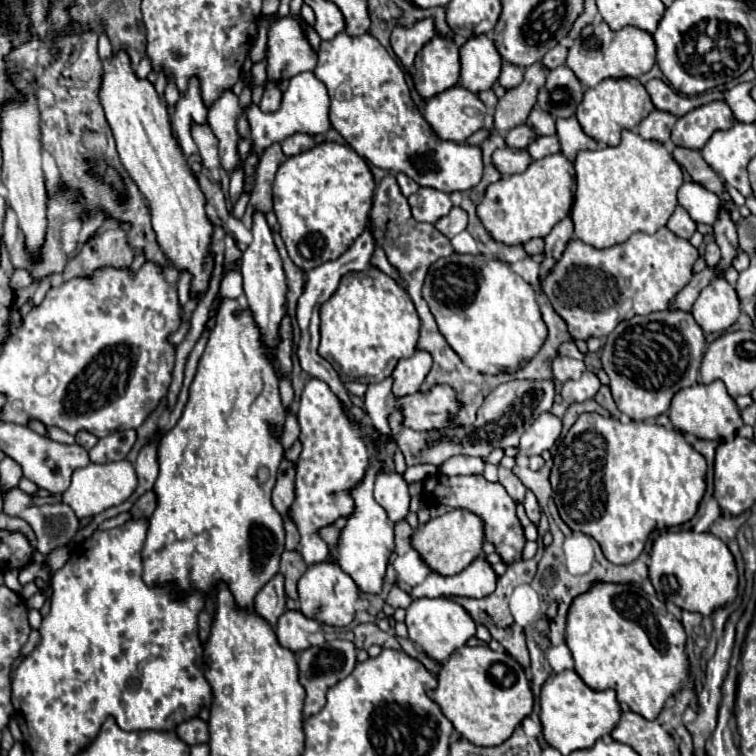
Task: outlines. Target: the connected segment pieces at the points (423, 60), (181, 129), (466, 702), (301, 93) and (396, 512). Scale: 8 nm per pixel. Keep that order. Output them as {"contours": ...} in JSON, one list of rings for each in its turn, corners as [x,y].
{"contours":[[[[434,36],[418,56],[414,86],[422,98],[432,98],[460,82],[460,54],[452,38]]],[[[192,78],[188,92],[180,96],[180,102],[176,104],[176,108],[172,112],[174,132],[176,132],[176,138],[186,156],[198,152],[198,146],[190,134],[190,126],[192,126],[192,122],[198,122],[198,124],[206,122],[206,112],[208,110],[204,106],[204,102],[200,98],[200,90],[198,90],[198,80]]],[[[462,646],[438,674],[438,688],[432,700],[440,706],[454,730],[476,746],[500,746],[514,728],[532,712],[534,696],[524,668],[506,652],[494,652],[488,646]]],[[[302,72],[294,78],[290,78],[290,86],[282,96],[282,108],[270,114],[264,114],[262,110],[258,110],[254,104],[246,110],[250,128],[252,128],[252,150],[250,156],[244,160],[244,192],[252,192],[254,188],[254,180],[256,180],[256,168],[258,168],[258,158],[260,152],[264,148],[268,148],[274,142],[282,142],[284,138],[296,134],[296,132],[304,132],[310,136],[316,134],[324,134],[332,128],[330,118],[328,118],[328,108],[330,108],[330,98],[326,92],[326,86],[322,86],[322,82],[318,82],[318,78],[314,78],[312,72]]],[[[380,472],[374,486],[374,500],[388,512],[388,518],[392,522],[400,522],[406,518],[410,506],[408,484],[396,472],[394,474]]]]}

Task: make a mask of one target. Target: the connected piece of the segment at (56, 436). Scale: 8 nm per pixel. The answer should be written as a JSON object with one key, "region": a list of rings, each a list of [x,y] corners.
{"region":[[[51,426],[47,427],[47,437],[63,444],[74,444],[76,442],[75,436],[68,434],[58,427]]]}

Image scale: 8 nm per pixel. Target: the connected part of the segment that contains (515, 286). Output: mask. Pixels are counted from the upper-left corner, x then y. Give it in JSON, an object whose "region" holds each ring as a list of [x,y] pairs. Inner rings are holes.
{"region":[[[452,254],[448,258],[440,258],[428,270],[422,296],[428,302],[430,312],[438,324],[438,330],[448,342],[448,346],[460,356],[460,360],[470,370],[482,374],[516,372],[518,368],[522,368],[524,362],[528,362],[530,358],[534,358],[534,354],[538,354],[548,334],[536,302],[534,288],[522,276],[514,274],[506,262],[500,260],[482,260],[482,258],[466,260],[466,254]]]}

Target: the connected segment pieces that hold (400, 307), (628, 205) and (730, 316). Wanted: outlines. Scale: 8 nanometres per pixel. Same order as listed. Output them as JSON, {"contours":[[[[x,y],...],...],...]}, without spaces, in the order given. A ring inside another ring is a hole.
{"contours":[[[[378,268],[348,272],[342,276],[334,296],[320,308],[318,354],[334,366],[342,382],[380,382],[392,374],[398,360],[416,352],[418,326],[414,302],[390,276]]],[[[624,130],[618,146],[580,150],[574,160],[576,192],[570,210],[574,238],[594,248],[610,248],[626,242],[634,232],[654,234],[666,226],[676,208],[676,194],[682,186],[682,170],[664,144],[644,140]]],[[[724,278],[712,280],[694,302],[692,316],[706,334],[728,330],[740,316],[740,302],[734,286]]]]}

